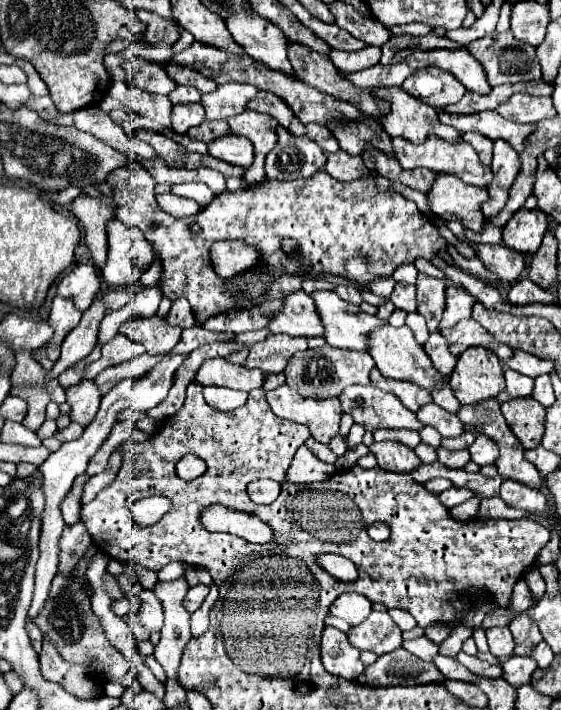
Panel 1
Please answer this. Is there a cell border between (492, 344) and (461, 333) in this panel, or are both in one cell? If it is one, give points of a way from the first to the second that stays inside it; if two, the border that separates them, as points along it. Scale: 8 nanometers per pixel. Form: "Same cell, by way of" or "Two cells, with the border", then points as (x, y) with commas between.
Same cell, by way of (477, 332)

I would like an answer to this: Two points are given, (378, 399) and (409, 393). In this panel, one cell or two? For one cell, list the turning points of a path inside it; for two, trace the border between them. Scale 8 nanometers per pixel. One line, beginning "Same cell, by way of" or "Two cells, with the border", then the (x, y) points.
Two cells, with the border (372, 386), (384, 390), (384, 392), (395, 394), (406, 405), (408, 410), (417, 413)

